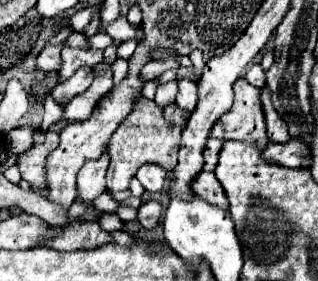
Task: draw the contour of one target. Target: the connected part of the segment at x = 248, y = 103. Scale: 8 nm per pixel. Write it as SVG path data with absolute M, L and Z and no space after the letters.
M244 78L236 80L234 86L234 104L232 108L216 122L210 132L212 138L220 140L240 140L252 142L260 148L268 146L264 108L260 102L260 90L248 84Z

